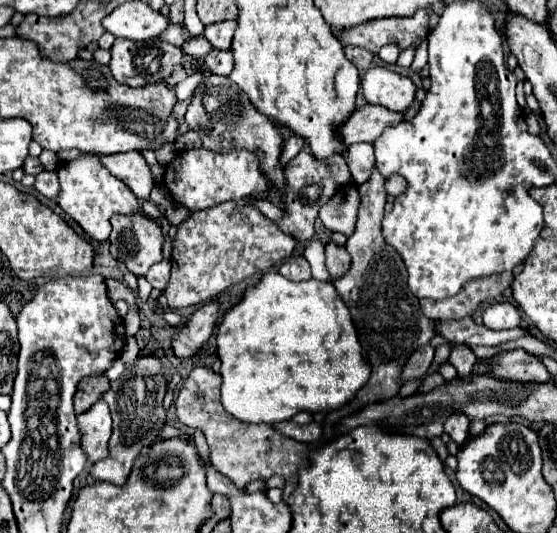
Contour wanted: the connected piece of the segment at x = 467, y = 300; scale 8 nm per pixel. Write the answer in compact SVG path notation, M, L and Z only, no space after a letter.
M502 272L498 278L482 278L476 282L468 282L454 298L424 298L420 300L420 308L430 320L462 320L470 316L478 304L500 298L502 292L512 284L512 280L512 272Z

